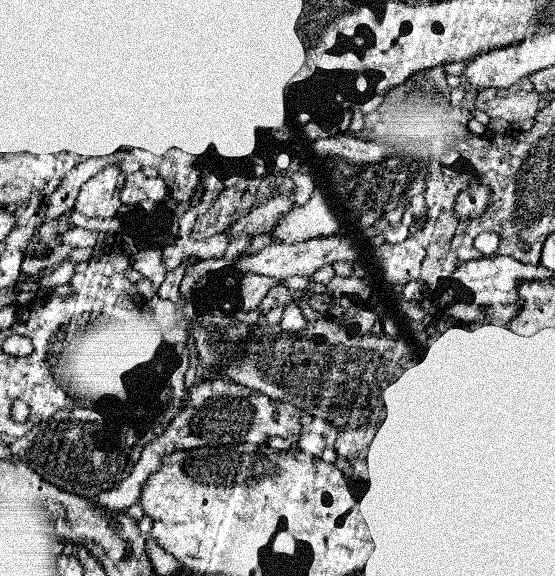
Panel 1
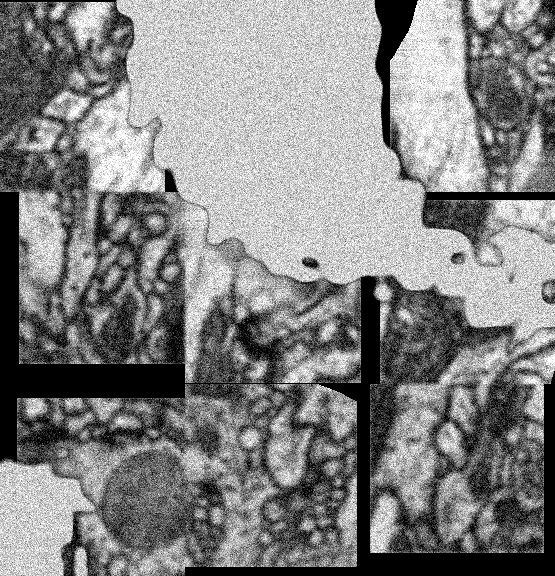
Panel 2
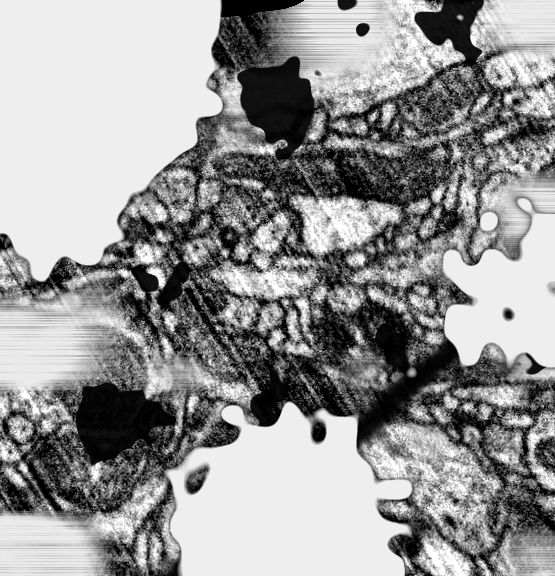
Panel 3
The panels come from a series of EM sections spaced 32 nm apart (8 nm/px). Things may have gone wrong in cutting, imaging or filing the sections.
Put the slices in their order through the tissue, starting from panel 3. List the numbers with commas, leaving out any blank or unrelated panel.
3, 1, 2

